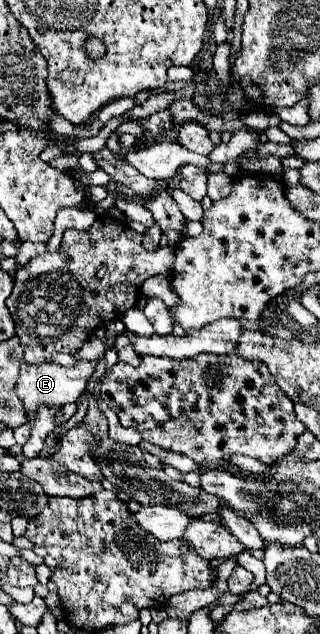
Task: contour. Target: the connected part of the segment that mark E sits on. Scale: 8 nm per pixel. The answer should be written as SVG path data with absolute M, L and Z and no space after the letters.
M97 359L93 361L77 361L73 367L63 367L57 363L35 363L29 365L23 361L21 369L19 369L19 379L17 379L17 397L23 401L23 407L27 409L27 421L35 419L37 409L41 405L53 405L53 407L63 407L67 403L75 403L85 387L87 381L91 379L91 375L97 369Z

